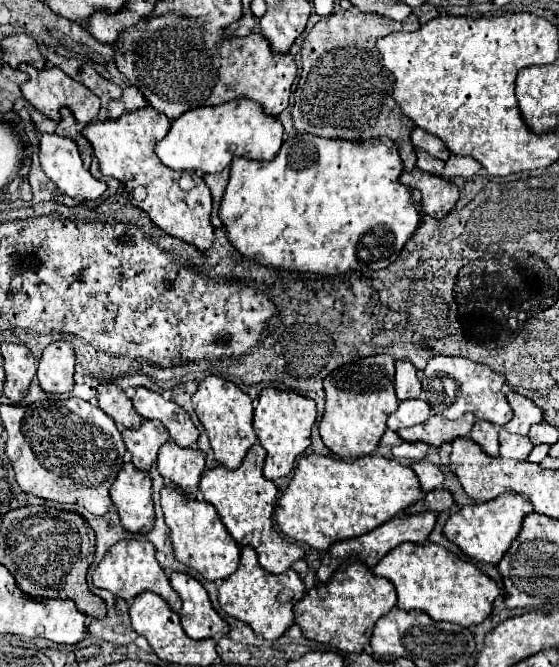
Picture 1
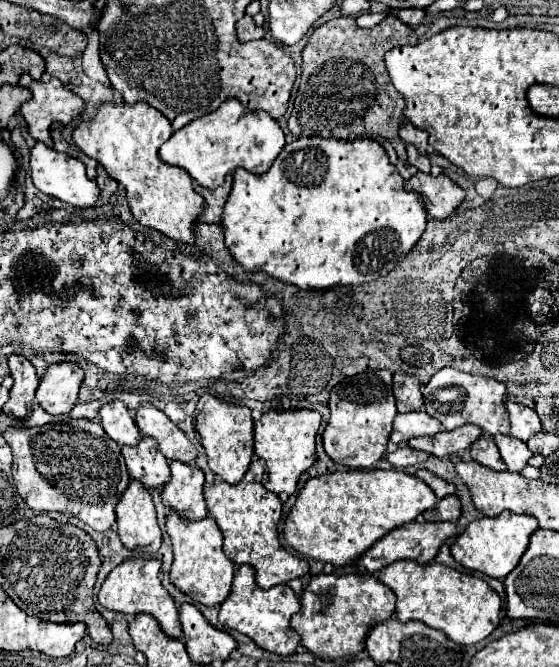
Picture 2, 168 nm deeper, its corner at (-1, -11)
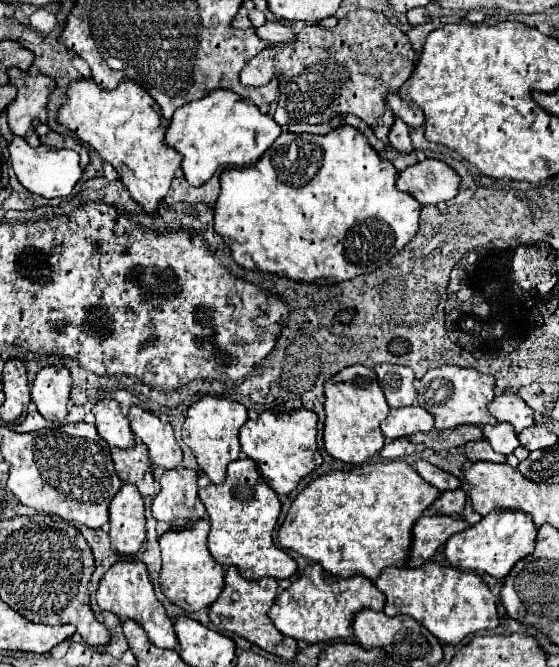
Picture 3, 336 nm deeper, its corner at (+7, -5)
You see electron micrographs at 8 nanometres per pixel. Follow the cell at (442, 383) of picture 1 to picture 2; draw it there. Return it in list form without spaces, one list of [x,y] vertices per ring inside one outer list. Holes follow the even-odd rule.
[[[452,367],[440,369],[426,385],[422,385],[424,411],[434,419],[438,419],[446,431],[458,429],[466,423],[474,423],[486,435],[510,433],[510,419],[504,405],[504,393],[506,393],[504,383],[482,375],[468,375]]]

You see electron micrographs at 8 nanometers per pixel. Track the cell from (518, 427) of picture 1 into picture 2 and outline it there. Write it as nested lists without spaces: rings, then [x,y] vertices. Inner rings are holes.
[[[506,403],[506,409],[510,413],[510,423],[512,423],[512,431],[510,435],[522,441],[528,441],[532,435],[542,431],[540,419],[536,415],[536,411],[532,411],[530,407],[522,405],[522,403]]]

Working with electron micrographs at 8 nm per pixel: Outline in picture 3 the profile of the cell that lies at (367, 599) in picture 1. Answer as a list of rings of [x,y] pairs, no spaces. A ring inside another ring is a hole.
[[[308,565],[302,575],[292,581],[292,585],[278,593],[274,605],[270,607],[268,617],[282,635],[292,639],[302,639],[306,643],[322,643],[332,639],[352,637],[354,615],[362,609],[382,611],[384,593],[364,575],[354,575],[348,579],[328,575],[320,565]]]

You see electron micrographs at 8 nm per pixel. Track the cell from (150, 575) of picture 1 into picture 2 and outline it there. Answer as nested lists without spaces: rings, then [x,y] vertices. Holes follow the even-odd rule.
[[[130,557],[126,561],[122,561],[116,569],[112,569],[112,573],[102,583],[102,589],[98,593],[98,601],[102,607],[112,609],[112,611],[120,611],[126,615],[150,613],[152,617],[158,619],[158,623],[166,635],[180,639],[182,627],[180,627],[180,619],[178,619],[178,609],[176,609],[174,599],[170,597],[170,593],[164,589],[162,581],[160,581],[160,567],[162,567],[162,563],[158,559]]]

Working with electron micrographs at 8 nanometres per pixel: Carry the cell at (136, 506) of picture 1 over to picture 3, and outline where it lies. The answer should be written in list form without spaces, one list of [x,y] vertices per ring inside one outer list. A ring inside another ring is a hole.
[[[122,485],[110,503],[110,545],[120,555],[136,555],[146,543],[144,501],[136,487]]]

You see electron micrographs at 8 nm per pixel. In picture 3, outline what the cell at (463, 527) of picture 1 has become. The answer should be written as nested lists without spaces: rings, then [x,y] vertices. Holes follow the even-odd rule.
[[[492,511],[486,517],[482,517],[480,523],[472,525],[468,531],[452,535],[448,539],[448,543],[444,545],[444,557],[456,569],[486,573],[496,579],[502,579],[510,573],[510,569],[516,565],[516,561],[520,561],[532,553],[536,533],[538,533],[538,529],[536,529],[532,517],[528,517],[528,513],[524,513],[524,511]]]

